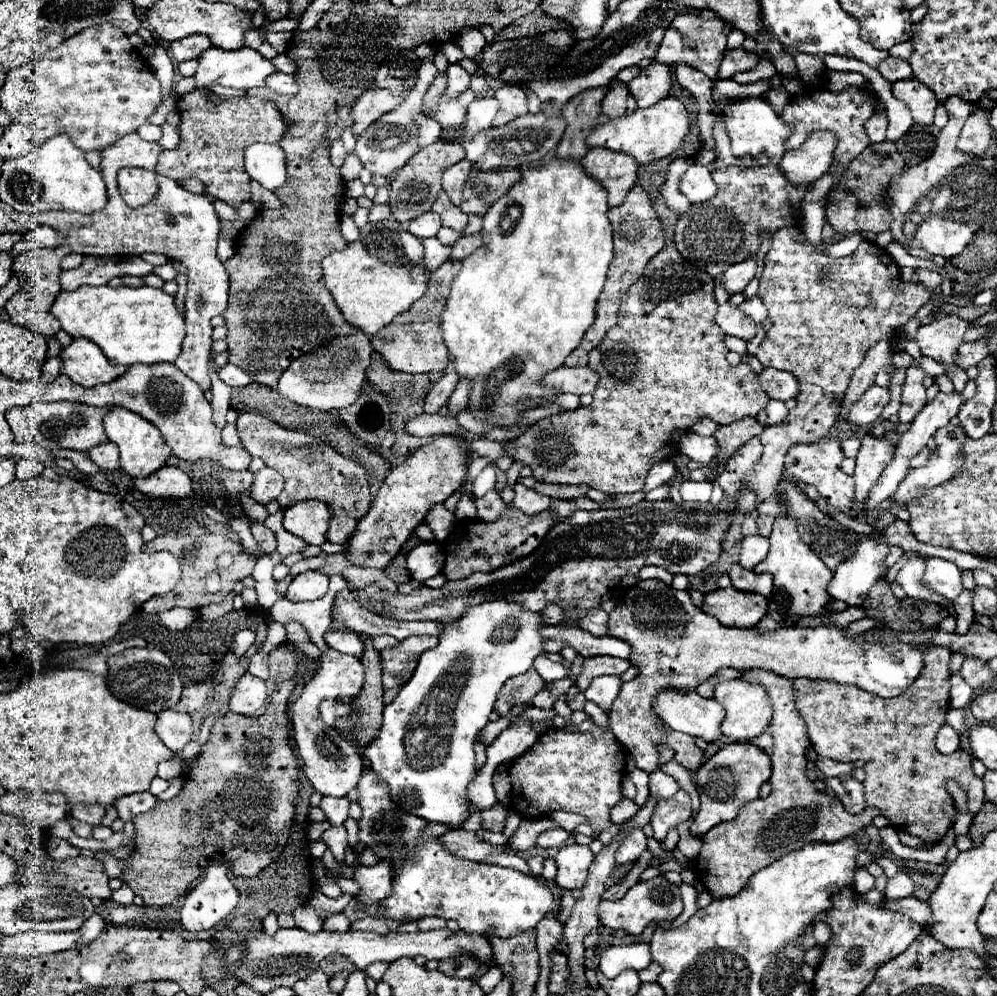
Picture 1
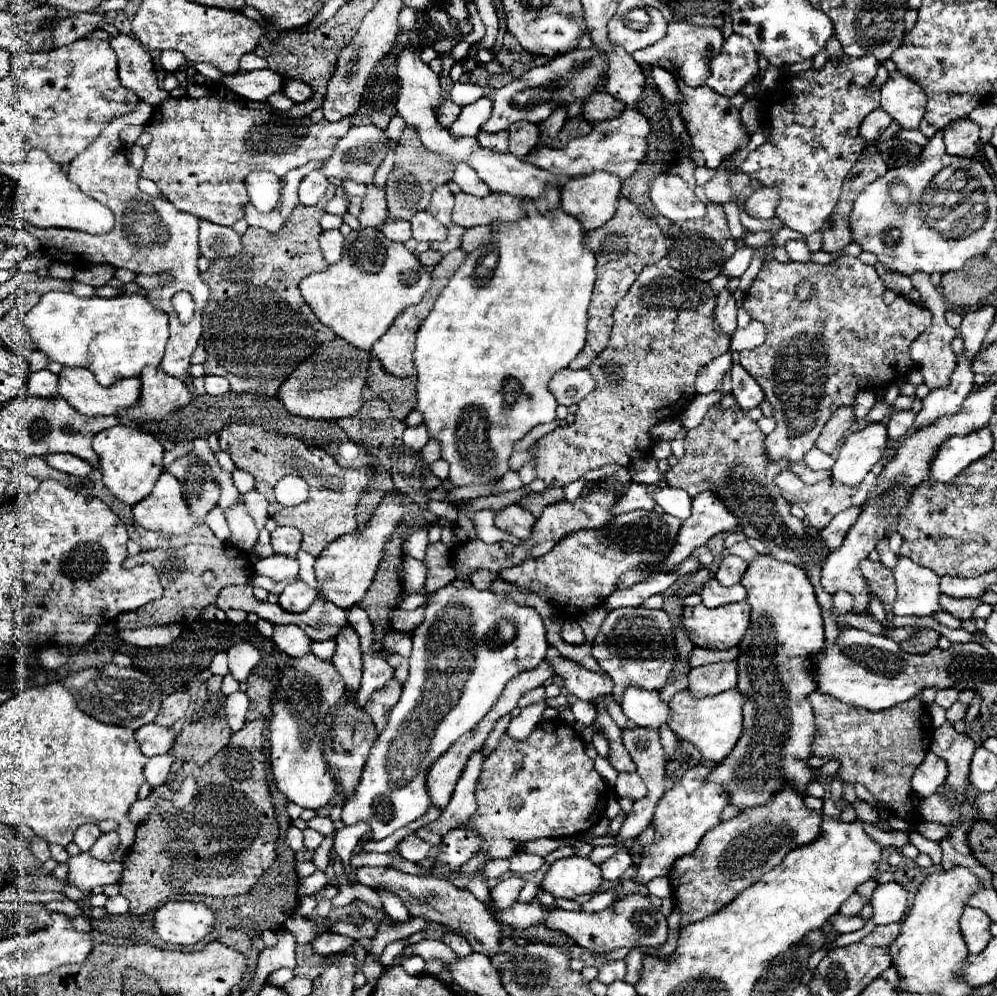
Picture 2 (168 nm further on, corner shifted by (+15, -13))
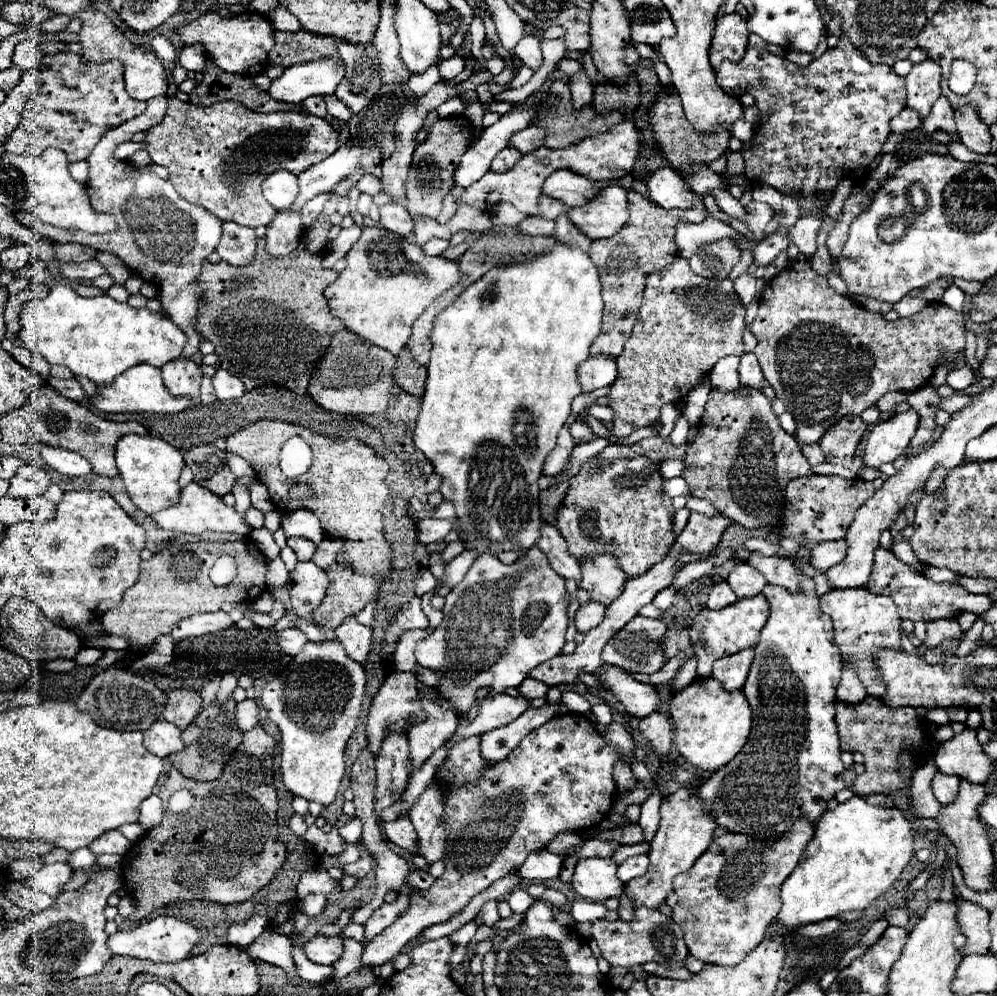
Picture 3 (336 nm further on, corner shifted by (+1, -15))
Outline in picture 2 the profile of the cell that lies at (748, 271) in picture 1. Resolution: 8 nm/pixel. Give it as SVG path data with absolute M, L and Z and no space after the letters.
M752 248L736 250L734 256L724 264L722 274L724 274L726 278L740 278L740 276L746 272L746 268L748 268L752 256L754 256L754 250L752 250Z

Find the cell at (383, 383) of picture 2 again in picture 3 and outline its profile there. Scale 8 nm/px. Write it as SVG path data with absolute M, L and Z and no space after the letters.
M404 348L398 356L396 370L394 370L394 382L412 396L422 396L426 388L426 366L418 364L408 348Z

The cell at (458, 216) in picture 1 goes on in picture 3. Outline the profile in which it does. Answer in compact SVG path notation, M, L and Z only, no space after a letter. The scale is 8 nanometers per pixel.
M414 216L412 222L414 222L414 238L416 238L418 246L422 246L430 238L448 240L454 234L454 232L448 232L448 228L444 228L444 224L440 224L434 218L428 218L428 216Z

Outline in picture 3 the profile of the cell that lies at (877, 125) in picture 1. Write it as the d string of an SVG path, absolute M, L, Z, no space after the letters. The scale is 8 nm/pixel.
M904 108L892 122L890 122L890 128L892 132L910 132L914 128L920 128L922 126L922 118L916 110L910 110L910 108Z

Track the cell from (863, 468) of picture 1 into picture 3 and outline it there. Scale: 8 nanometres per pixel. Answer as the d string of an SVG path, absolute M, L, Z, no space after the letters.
M910 408L876 424L866 442L864 464L870 468L878 468L880 464L892 462L906 454L906 448L916 434L918 420L918 412Z

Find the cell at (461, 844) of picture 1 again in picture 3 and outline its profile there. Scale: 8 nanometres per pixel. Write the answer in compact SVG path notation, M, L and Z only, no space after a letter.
M398 816L392 822L382 822L382 828L384 828L384 834L390 842L416 854L416 832L414 832L408 816Z

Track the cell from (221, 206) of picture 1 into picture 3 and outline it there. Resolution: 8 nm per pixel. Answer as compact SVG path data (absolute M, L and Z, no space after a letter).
M224 222L222 228L224 228L222 238L216 248L220 258L234 266L250 264L250 260L254 260L254 252L256 252L254 230L234 224L234 222Z

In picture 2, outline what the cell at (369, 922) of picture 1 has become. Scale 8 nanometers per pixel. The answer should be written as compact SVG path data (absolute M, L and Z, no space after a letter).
M324 932L322 936L316 938L314 952L326 956L330 952L346 952L350 946L352 946L352 938L340 936L340 934L332 934L332 932Z

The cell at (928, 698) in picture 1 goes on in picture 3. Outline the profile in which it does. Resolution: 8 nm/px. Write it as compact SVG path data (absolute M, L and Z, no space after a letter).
M866 696L862 704L850 706L844 702L836 702L836 724L842 750L860 752L866 758L866 772L856 776L852 784L852 792L858 796L870 794L892 794L892 790L902 790L910 780L898 776L896 760L902 748L908 748L914 758L928 756L924 748L926 738L926 722L916 714L914 708L898 708L890 710L881 700Z

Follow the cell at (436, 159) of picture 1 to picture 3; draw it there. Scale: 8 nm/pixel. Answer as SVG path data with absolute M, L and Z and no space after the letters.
M466 116L444 118L430 128L428 138L422 144L418 144L414 152L410 174L408 174L406 208L412 216L438 218L442 200L454 186L454 168L458 166L458 160L462 158L462 152L466 152L468 144L474 142L474 134L476 134L476 128Z

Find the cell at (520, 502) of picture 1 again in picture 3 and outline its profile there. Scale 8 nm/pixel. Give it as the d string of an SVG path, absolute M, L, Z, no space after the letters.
M542 524L540 534L542 534L542 538L538 540L538 546L542 548L542 552L546 552L552 568L560 576L572 578L572 580L578 582L582 578L582 574L580 574L580 562L578 562L578 558L574 558L568 552L568 544L562 538L562 534L558 532L558 528L550 526L550 524Z

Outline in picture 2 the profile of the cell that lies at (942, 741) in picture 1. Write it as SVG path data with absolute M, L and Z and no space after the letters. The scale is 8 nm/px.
M928 752L924 762L916 768L916 772L912 776L912 790L920 798L932 796L936 792L936 788L940 784L944 784L946 776L948 776L946 762L940 756L936 756L934 752Z

